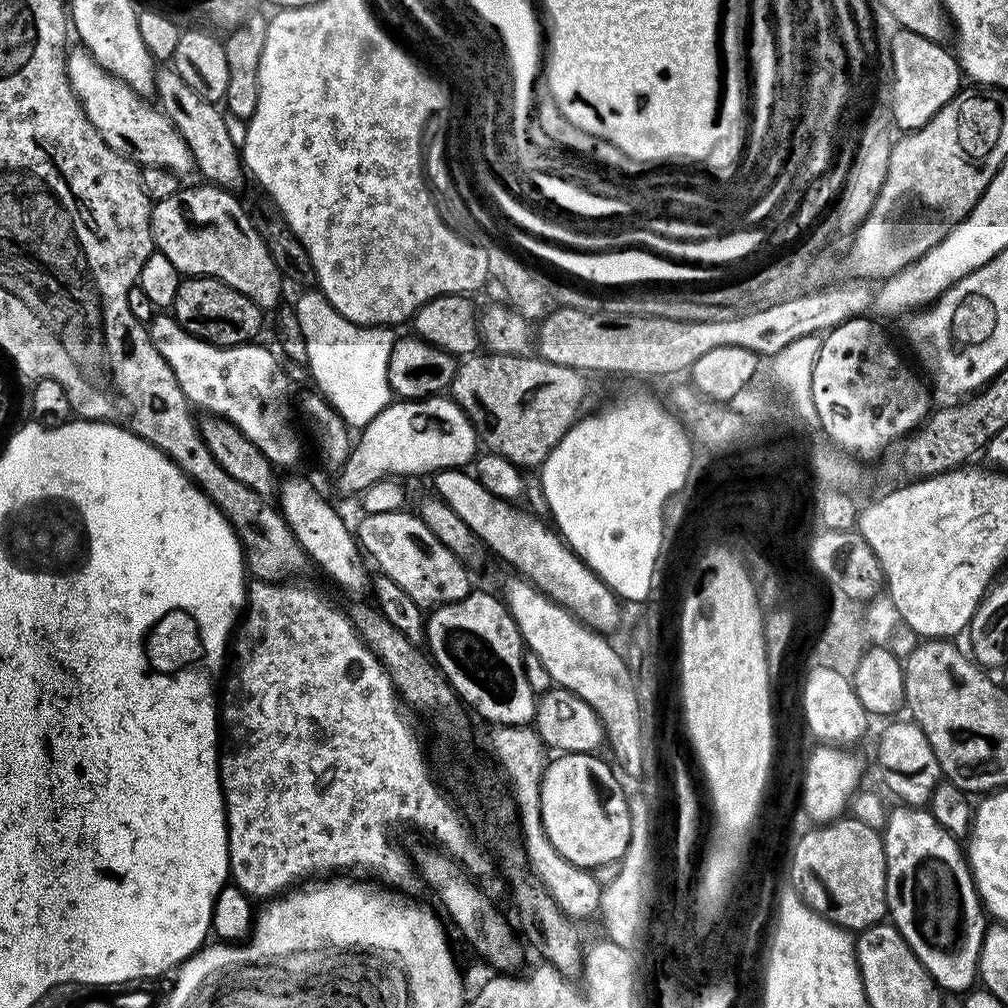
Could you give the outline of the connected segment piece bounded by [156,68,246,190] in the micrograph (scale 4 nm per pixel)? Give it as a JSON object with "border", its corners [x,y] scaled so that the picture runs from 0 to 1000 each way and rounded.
{"border":[[[158,68],[155,73],[155,93],[161,99],[162,112],[175,124],[179,135],[188,145],[188,153],[193,168],[203,175],[205,182],[217,185],[223,188],[234,188],[234,186],[244,179],[244,168],[240,158],[239,148],[230,140],[230,131],[226,128],[227,120],[223,112],[212,103],[202,99],[198,94],[192,93],[188,85],[175,87],[181,82],[181,77],[174,68]]]}

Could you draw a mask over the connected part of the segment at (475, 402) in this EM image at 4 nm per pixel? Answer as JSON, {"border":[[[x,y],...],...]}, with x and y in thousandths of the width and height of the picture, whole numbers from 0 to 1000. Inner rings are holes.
{"border":[[[468,351],[457,356],[446,382],[447,396],[451,397],[464,417],[472,424],[472,432],[485,449],[500,452],[517,465],[535,465],[546,446],[567,424],[573,409],[567,405],[567,389],[575,389],[575,381],[567,381],[569,365],[544,361],[533,352]]]}

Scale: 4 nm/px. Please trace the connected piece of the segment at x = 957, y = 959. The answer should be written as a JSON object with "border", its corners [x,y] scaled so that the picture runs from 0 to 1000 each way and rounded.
{"border":[[[891,800],[893,802],[885,802],[880,807],[880,816],[875,822],[877,830],[877,846],[879,847],[879,855],[881,856],[881,870],[879,871],[879,891],[881,892],[881,909],[883,915],[890,924],[893,925],[897,934],[900,935],[903,942],[911,950],[911,954],[915,954],[918,962],[925,967],[925,971],[929,973],[934,981],[941,980],[944,984],[956,986],[969,975],[972,966],[972,947],[974,946],[974,935],[976,934],[976,923],[978,920],[978,902],[972,896],[972,888],[968,886],[968,876],[964,870],[964,862],[960,860],[960,854],[957,846],[950,838],[949,830],[941,827],[937,820],[934,819],[928,812],[925,811],[924,805],[918,804],[916,801]]]}

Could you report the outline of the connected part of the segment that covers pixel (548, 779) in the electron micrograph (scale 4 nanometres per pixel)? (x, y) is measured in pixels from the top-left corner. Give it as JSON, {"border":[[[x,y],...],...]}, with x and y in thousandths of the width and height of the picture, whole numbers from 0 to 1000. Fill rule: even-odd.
{"border":[[[561,746],[553,749],[552,755],[545,757],[540,763],[540,771],[536,777],[536,807],[538,808],[538,819],[542,823],[542,831],[546,831],[546,835],[550,839],[550,843],[554,843],[554,847],[558,847],[558,851],[562,851],[569,859],[580,863],[592,863],[598,857],[610,858],[616,854],[619,845],[622,843],[622,837],[625,835],[625,804],[623,803],[623,790],[621,786],[615,783],[615,778],[611,775],[611,770],[607,767],[607,762],[599,754],[594,754],[594,749],[584,748],[581,746]]]}

